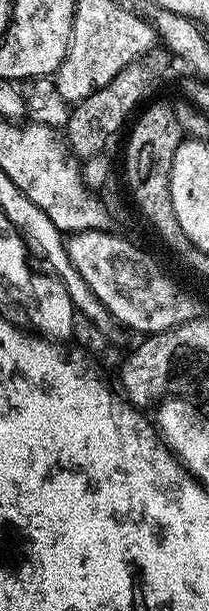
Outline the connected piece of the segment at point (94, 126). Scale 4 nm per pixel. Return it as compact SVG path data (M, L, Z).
M157 46L145 56L127 64L104 88L76 103L72 107L73 112L69 116L67 134L65 133L65 141L71 153L81 160L102 153L107 148L105 146L109 138L120 130L128 117L128 120L132 117L131 112L145 98L152 97L151 92L168 72L171 62L173 63L171 52Z

